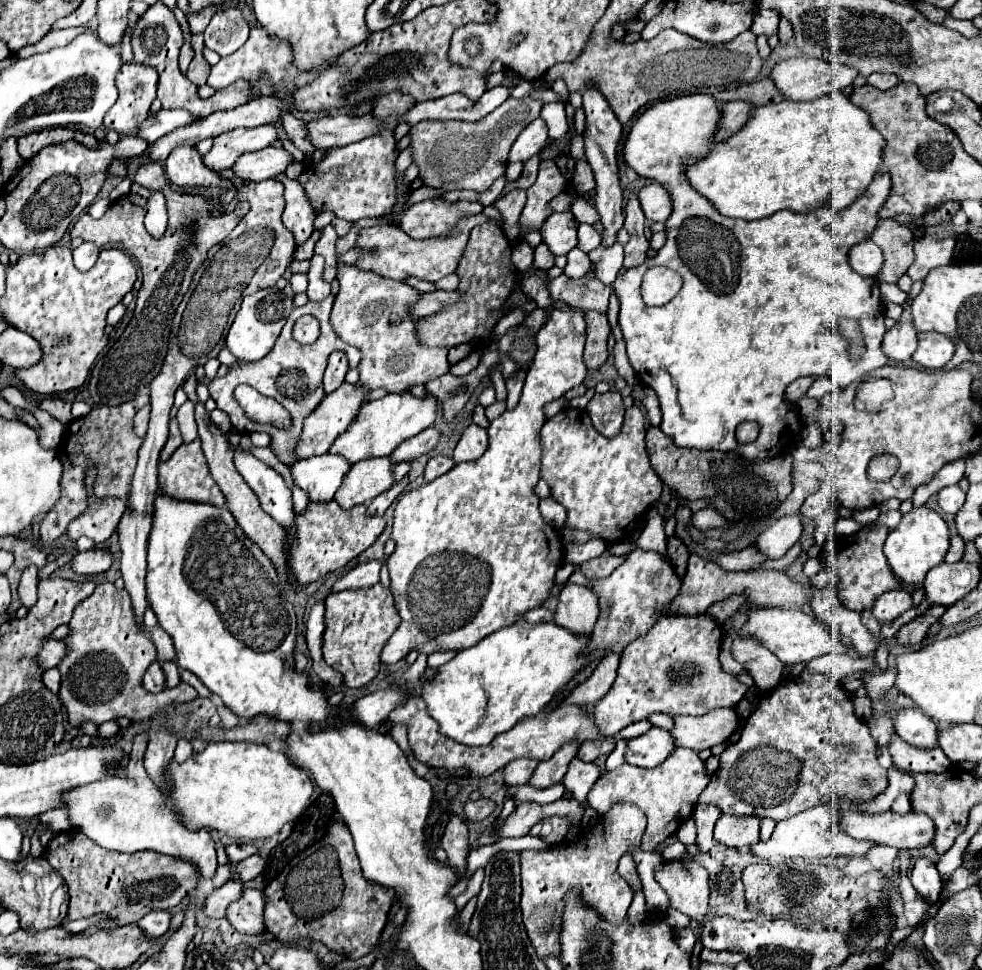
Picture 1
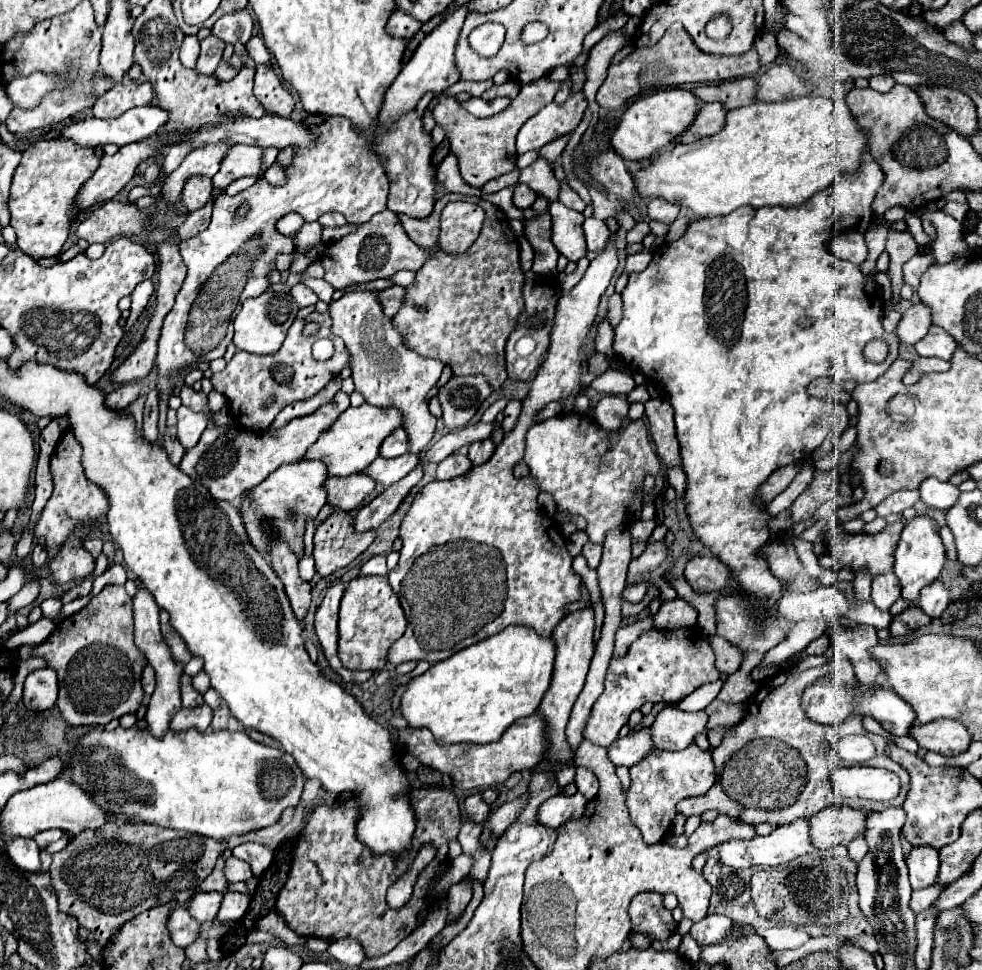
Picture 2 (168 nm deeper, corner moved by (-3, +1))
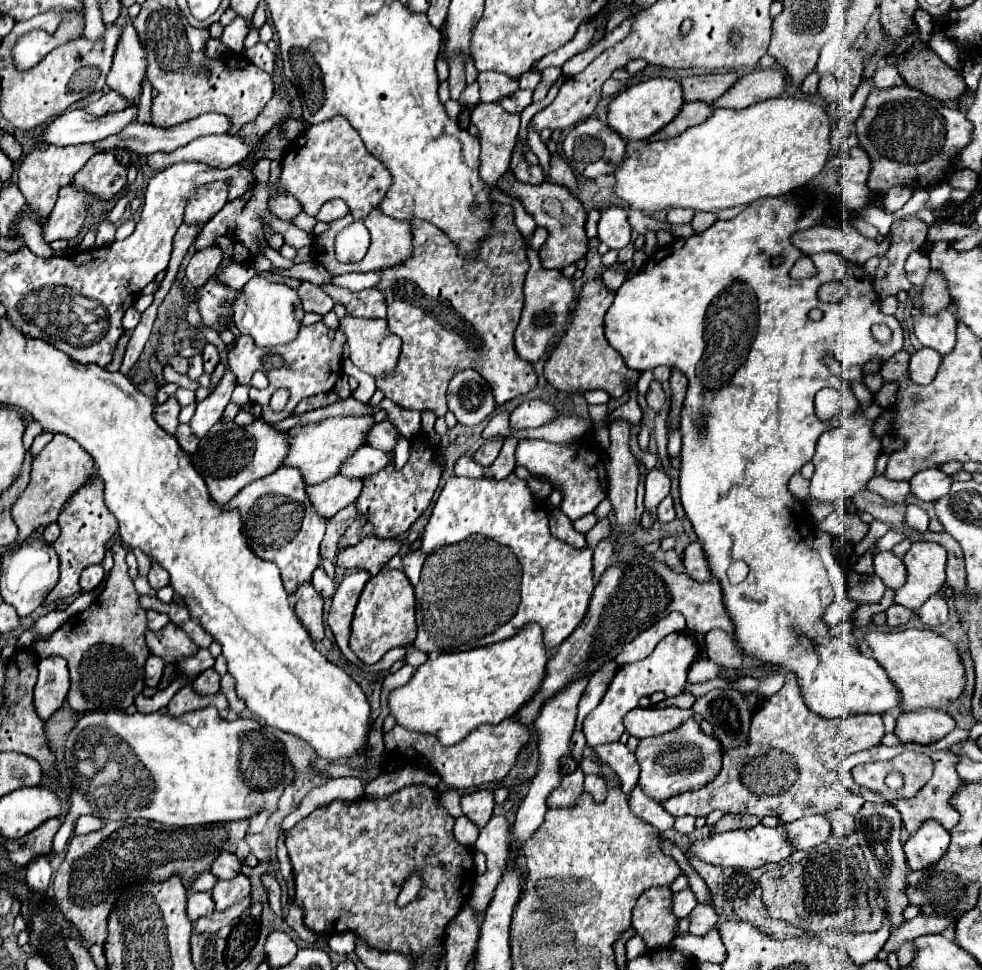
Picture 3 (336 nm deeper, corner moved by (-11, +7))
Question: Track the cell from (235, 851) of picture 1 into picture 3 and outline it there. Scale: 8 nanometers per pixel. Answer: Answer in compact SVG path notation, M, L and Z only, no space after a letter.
M264 874L262 876L262 882L264 882L264 888L268 892L268 902L270 902L270 908L272 912L278 916L278 918L284 918L284 912L282 912L282 890L280 890L280 884L276 882L276 878Z

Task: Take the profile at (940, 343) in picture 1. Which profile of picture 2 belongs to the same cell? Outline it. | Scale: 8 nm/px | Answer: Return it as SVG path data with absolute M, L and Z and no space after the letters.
M930 326L926 338L922 338L922 342L918 342L914 348L920 356L950 360L956 346L958 344L954 342L954 338L950 338L950 334L946 334L946 330L938 330L938 326Z

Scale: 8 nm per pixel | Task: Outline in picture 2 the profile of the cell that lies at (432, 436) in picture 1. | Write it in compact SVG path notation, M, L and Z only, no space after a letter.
M394 430L394 434L390 434L390 438L386 438L386 442L382 442L382 456L384 458L396 458L408 452L410 440L406 430Z

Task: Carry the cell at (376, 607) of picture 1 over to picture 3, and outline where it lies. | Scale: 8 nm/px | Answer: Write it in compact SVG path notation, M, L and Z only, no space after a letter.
M384 568L366 584L352 620L350 648L364 664L376 664L390 648L408 646L416 638L416 598L408 576L402 570Z

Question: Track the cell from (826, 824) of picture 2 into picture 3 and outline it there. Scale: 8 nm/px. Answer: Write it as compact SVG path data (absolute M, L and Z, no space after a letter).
M816 814L816 816L804 816L800 820L780 824L782 830L786 832L786 838L790 840L794 850L808 850L812 846L822 844L830 836L830 826L826 816Z

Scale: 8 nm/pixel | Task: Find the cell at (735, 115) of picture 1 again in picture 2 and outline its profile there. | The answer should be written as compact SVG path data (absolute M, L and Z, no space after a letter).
M720 102L702 104L698 110L698 118L696 118L694 126L690 126L690 130L680 138L680 142L692 144L700 138L718 134L726 124L726 114L728 114L728 110L724 106L720 106Z

